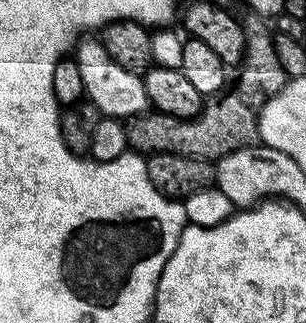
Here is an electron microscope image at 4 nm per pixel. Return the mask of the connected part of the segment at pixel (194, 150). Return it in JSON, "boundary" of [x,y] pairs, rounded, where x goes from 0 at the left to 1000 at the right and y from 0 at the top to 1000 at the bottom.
{"boundary":[[[899,186],[866,189],[853,204],[820,195],[817,201],[801,201],[784,223],[788,220],[791,226],[775,238],[775,254],[768,254],[765,263],[758,254],[758,260],[699,310],[712,310],[699,325],[673,322],[637,362],[562,362],[542,350],[477,344],[458,350],[448,362],[418,365],[418,372],[405,378],[405,393],[415,406],[422,461],[461,480],[569,474],[588,486],[631,486],[641,498],[706,505],[719,498],[722,489],[755,480],[784,461],[801,461],[810,449],[830,446],[830,440],[843,433],[840,359],[853,353],[853,334],[866,325],[866,313],[886,307],[915,282],[938,241],[925,207],[912,207],[912,195]]]}

